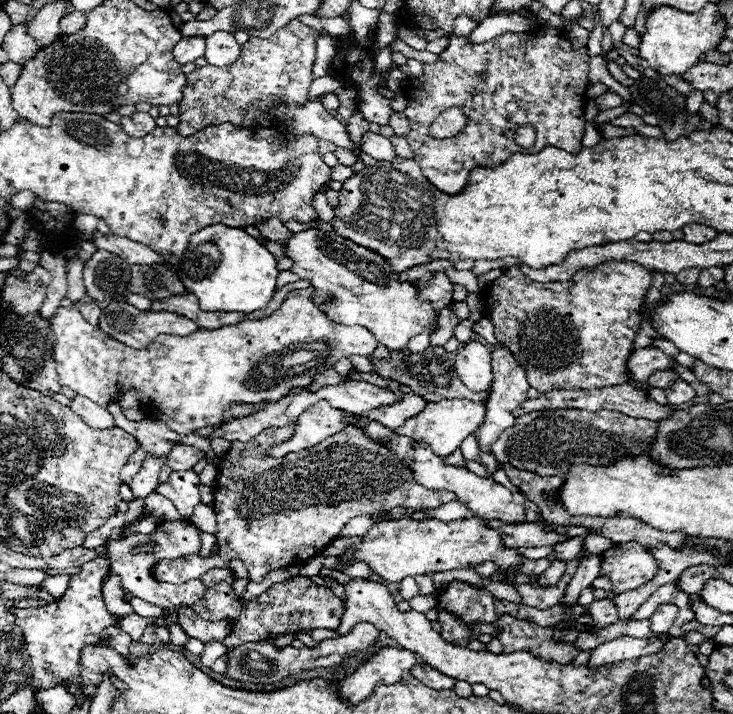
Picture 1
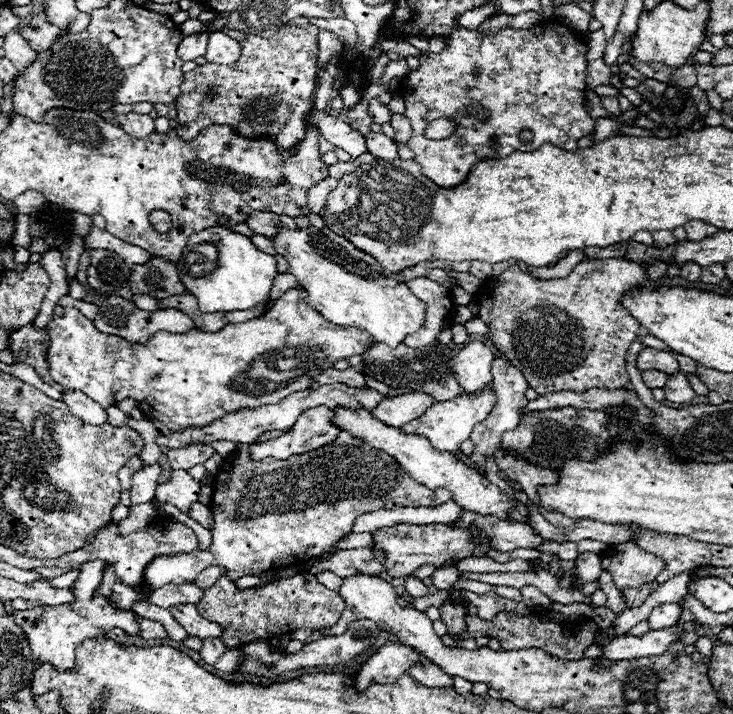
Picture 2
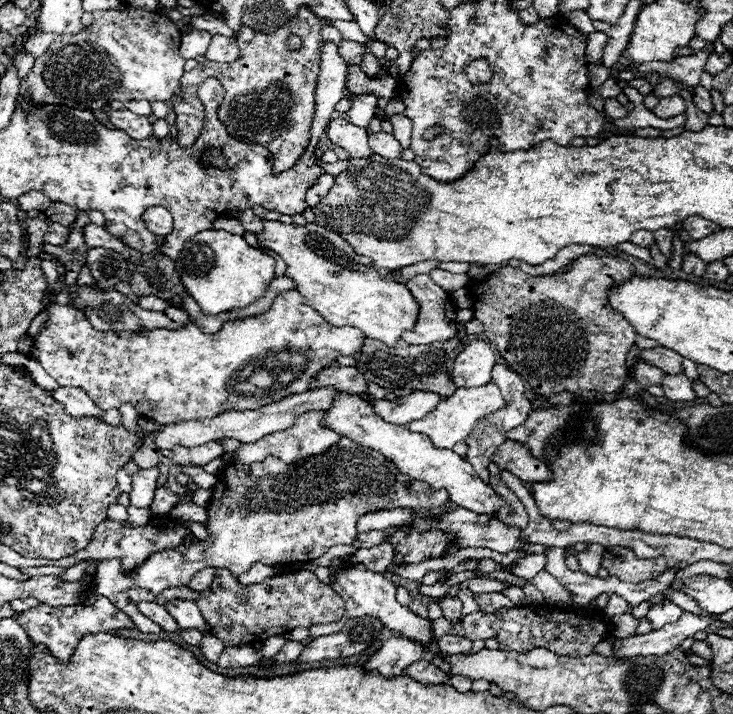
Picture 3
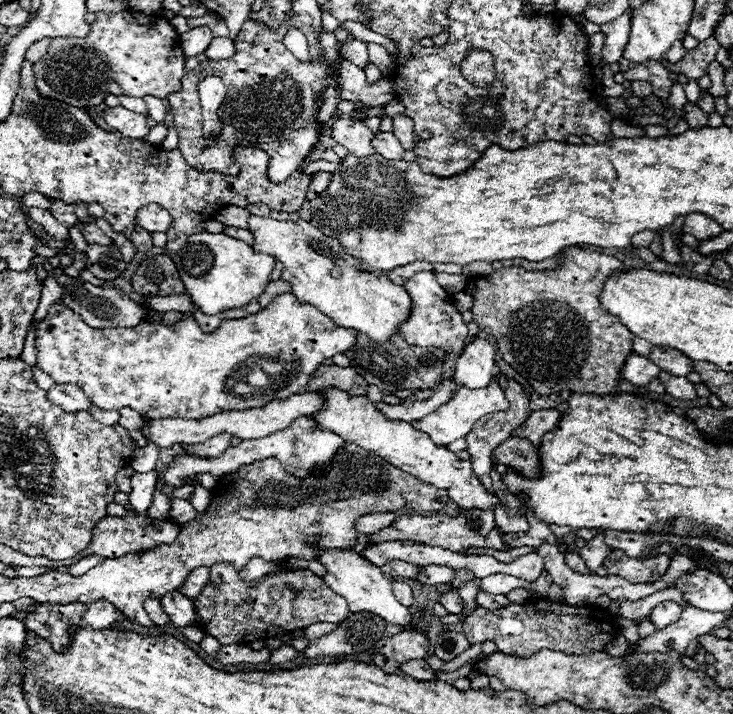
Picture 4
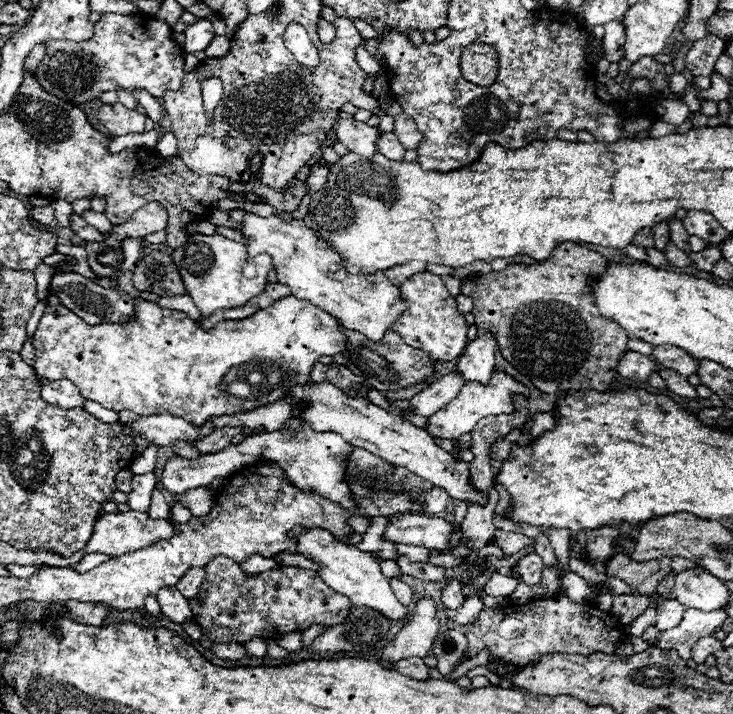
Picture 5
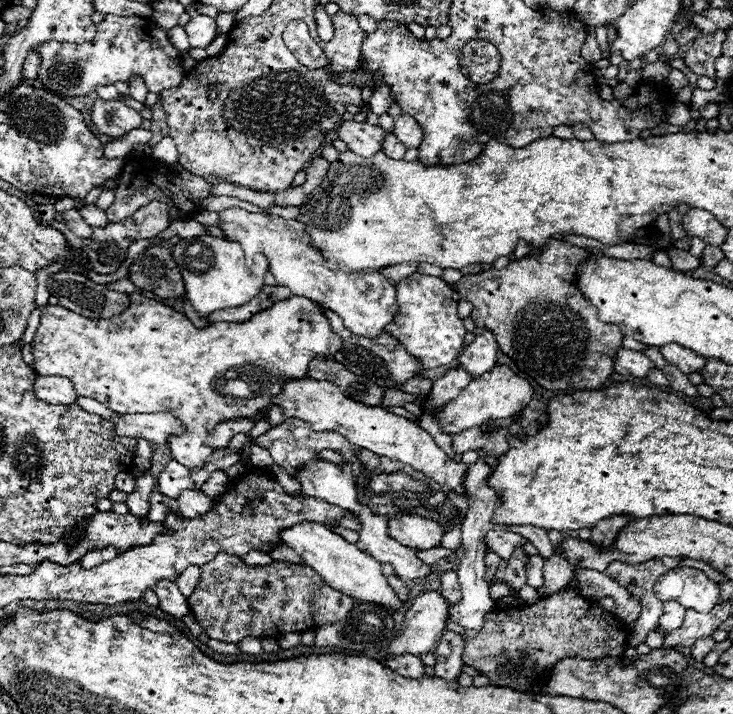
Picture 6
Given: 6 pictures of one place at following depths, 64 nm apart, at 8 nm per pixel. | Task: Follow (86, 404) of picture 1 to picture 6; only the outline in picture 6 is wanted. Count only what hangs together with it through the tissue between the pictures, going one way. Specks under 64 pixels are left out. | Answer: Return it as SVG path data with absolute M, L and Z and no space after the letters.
M36 376L34 390L38 398L50 404L68 406L68 404L76 404L76 398L78 398L74 384L62 376Z

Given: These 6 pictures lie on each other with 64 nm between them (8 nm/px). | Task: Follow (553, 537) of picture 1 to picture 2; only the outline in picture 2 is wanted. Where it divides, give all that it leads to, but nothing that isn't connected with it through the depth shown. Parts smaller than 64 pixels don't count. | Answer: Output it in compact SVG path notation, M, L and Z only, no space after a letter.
M464 512L464 516L456 524L468 526L472 522L492 538L494 550L500 552L512 552L516 548L538 548L546 542L544 538L538 538L538 534L534 534L534 528L524 522L508 522L500 518L486 518Z

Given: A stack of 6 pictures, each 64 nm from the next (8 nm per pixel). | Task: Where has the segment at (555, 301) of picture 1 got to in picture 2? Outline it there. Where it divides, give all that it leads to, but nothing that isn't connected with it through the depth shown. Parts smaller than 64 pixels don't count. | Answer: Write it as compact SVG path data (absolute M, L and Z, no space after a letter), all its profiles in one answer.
M608 258L608 260L586 260L580 262L568 278L546 280L540 282L530 274L522 272L518 266L510 266L500 276L490 276L486 280L488 292L478 296L480 314L488 328L490 340L498 346L498 350L522 370L530 388L538 394L572 390L584 392L590 388L624 388L630 380L626 374L626 352L634 338L638 336L640 324L630 316L626 308L622 308L622 296L634 288L644 286L648 280L646 270L624 258Z

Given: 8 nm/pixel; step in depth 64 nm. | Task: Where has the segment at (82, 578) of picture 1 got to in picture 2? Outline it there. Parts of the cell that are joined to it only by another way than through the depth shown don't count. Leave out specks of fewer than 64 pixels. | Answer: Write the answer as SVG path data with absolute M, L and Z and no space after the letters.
M90 560L80 568L78 582L72 584L74 602L62 606L38 606L27 610L15 610L13 616L16 624L22 626L32 652L32 664L52 664L54 670L74 670L76 664L76 646L82 644L86 638L98 638L104 630L121 628L130 636L140 634L140 624L134 612L120 612L114 610L106 596L98 594L98 586L102 582L106 562Z

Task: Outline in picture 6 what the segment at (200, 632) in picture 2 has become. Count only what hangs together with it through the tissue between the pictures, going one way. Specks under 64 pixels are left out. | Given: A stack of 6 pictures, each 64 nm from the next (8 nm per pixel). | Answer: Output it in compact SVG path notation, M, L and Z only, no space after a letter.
M160 580L154 588L158 600L160 600L160 608L170 614L172 618L176 620L182 620L190 608L188 608L188 600L186 596L182 596L182 592L178 590L176 582L170 582L170 580Z

